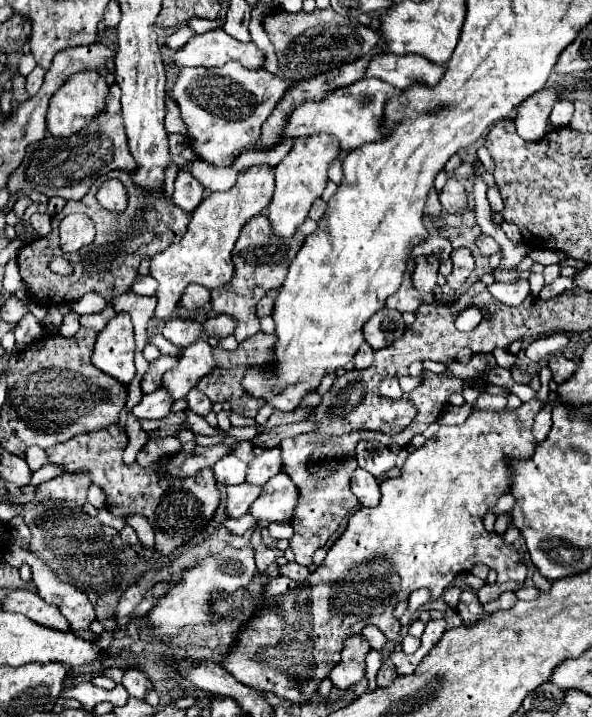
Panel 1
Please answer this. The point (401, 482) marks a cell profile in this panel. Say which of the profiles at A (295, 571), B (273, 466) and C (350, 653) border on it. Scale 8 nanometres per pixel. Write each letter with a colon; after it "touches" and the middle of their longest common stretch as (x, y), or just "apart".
A: touches (295, 580)
B: apart
C: touches (340, 652)

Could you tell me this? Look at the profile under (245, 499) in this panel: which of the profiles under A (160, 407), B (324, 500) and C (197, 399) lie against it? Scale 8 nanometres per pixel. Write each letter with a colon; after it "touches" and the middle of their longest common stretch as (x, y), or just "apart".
A: apart
B: apart
C: apart

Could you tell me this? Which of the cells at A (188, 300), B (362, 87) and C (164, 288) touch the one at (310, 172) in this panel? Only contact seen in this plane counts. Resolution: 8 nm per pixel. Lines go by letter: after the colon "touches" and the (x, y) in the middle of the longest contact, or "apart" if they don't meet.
A: apart
B: touches (325, 133)
C: touches (273, 190)

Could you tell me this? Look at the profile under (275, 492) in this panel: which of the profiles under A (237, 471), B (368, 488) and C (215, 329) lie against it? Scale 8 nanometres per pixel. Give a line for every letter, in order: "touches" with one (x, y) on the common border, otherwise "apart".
A: apart
B: apart
C: apart

